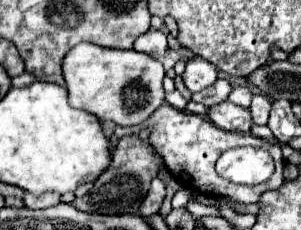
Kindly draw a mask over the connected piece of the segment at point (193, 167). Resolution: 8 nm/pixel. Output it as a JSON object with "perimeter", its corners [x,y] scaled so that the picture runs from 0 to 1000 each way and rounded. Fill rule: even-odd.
{"perimeter":[[[538,452],[485,530],[478,557],[498,565],[498,626],[512,635],[512,652],[538,678],[538,696],[551,696],[551,730],[571,748],[571,765],[618,817],[684,843],[684,852],[764,852],[791,878],[811,887],[837,887],[857,878],[877,826],[917,826],[944,800],[944,765],[937,765],[937,730],[944,730],[944,687],[937,687],[937,652],[924,626],[897,626],[877,617],[870,600],[850,600],[844,583],[777,583],[777,574],[751,574],[731,565],[724,548],[711,548],[691,513],[658,504],[658,496],[631,496],[631,487],[605,487],[571,470],[565,452]],[[784,635],[850,635],[850,643],[877,643],[904,670],[910,704],[917,704],[917,774],[897,774],[890,791],[877,791],[870,809],[837,809],[837,817],[804,817],[804,809],[777,809],[771,791],[731,774],[711,739],[711,713],[724,696],[731,670],[744,670],[744,652],[784,643]]]}

